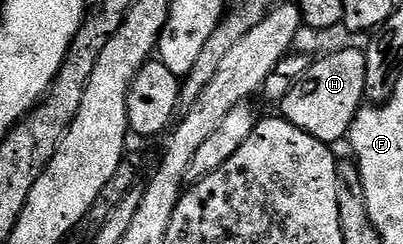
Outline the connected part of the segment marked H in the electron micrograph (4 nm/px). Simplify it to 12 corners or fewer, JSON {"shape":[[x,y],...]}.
{"shape":[[358,49],[318,56],[279,102],[280,116],[344,142],[365,101]]}

